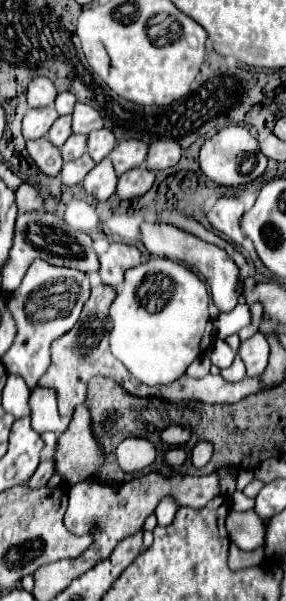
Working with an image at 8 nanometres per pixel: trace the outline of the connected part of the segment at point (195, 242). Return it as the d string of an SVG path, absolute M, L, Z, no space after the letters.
M142 222L140 236L142 236L142 242L144 242L144 246L150 254L164 256L164 258L170 258L170 260L178 258L178 260L186 262L188 266L194 266L204 276L204 280L208 282L210 292L212 292L212 300L214 300L214 304L218 306L220 312L232 310L242 300L240 290L238 290L240 270L222 248L218 248L210 242L204 242L198 236L194 236L194 234L174 226L174 224L162 224L162 222Z

